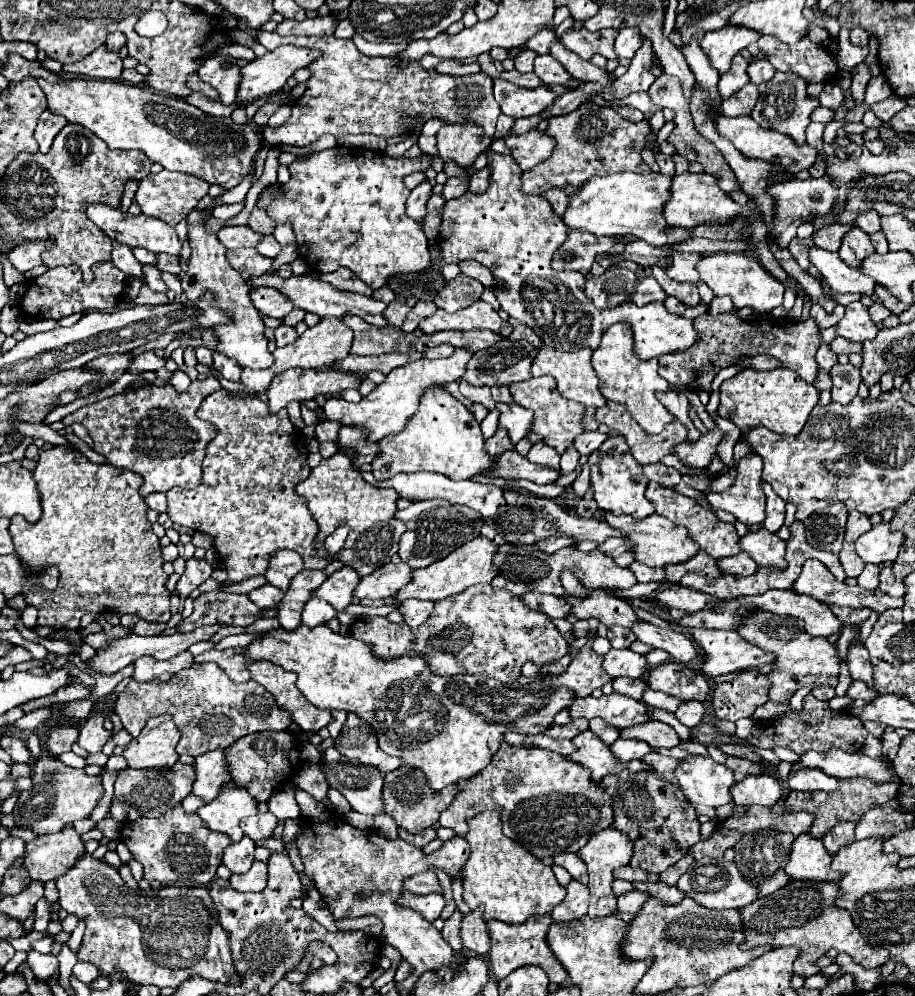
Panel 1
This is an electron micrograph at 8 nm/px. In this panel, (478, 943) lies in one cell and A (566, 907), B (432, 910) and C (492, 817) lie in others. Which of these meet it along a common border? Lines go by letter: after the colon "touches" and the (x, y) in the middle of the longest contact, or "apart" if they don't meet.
A: apart
B: apart
C: touches (482, 912)

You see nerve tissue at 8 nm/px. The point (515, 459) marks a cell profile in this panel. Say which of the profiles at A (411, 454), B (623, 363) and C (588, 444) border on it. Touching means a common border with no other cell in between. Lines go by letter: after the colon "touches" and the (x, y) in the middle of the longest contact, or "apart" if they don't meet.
A: touches (489, 467)
B: apart
C: apart

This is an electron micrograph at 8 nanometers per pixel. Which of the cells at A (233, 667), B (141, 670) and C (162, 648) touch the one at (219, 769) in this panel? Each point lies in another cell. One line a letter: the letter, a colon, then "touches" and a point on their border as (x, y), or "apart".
A: apart
B: apart
C: apart

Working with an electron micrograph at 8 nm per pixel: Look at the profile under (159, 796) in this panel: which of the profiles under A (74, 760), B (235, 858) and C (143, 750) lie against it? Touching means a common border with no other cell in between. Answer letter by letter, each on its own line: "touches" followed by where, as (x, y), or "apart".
A: apart
B: apart
C: touches (153, 767)

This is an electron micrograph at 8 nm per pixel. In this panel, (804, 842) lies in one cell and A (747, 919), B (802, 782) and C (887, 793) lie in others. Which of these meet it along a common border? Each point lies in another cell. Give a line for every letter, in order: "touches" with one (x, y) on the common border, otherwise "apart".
A: touches (809, 879)
B: apart
C: touches (814, 836)

